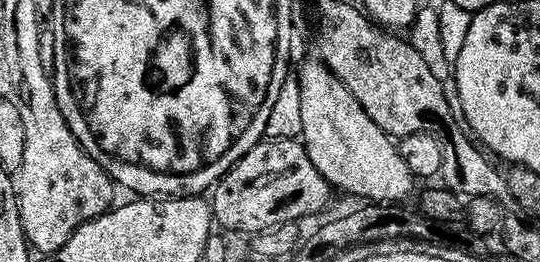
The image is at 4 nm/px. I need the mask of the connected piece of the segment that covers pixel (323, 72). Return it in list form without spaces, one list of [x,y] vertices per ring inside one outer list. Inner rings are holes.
[[[320,60],[308,62],[301,68],[298,83],[302,98],[302,143],[314,167],[318,168],[330,186],[337,191],[345,190],[356,198],[364,198],[360,200],[368,204],[407,203],[407,198],[418,186],[417,178],[410,172],[410,168],[406,168],[406,160],[402,160],[397,143],[366,114],[346,84]]]

